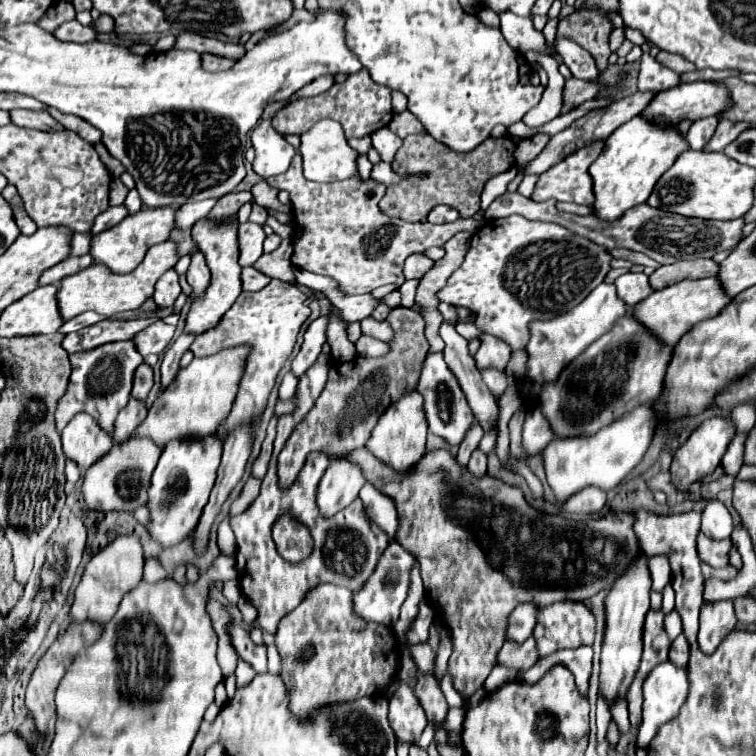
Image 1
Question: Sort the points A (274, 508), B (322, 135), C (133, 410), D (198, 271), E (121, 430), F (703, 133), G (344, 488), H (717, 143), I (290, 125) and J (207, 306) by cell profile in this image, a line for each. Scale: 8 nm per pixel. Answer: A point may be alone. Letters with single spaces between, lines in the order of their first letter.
A
B
C E
D
F
G
H
I
J

